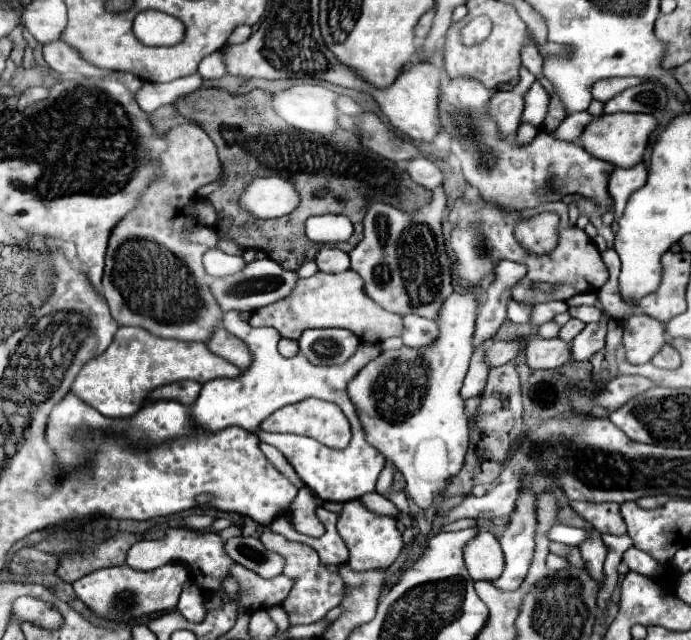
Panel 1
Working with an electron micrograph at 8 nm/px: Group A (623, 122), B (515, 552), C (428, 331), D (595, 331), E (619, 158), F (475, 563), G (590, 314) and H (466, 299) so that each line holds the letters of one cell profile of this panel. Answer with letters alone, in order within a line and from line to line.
A E
B
C
D
F
G
H

